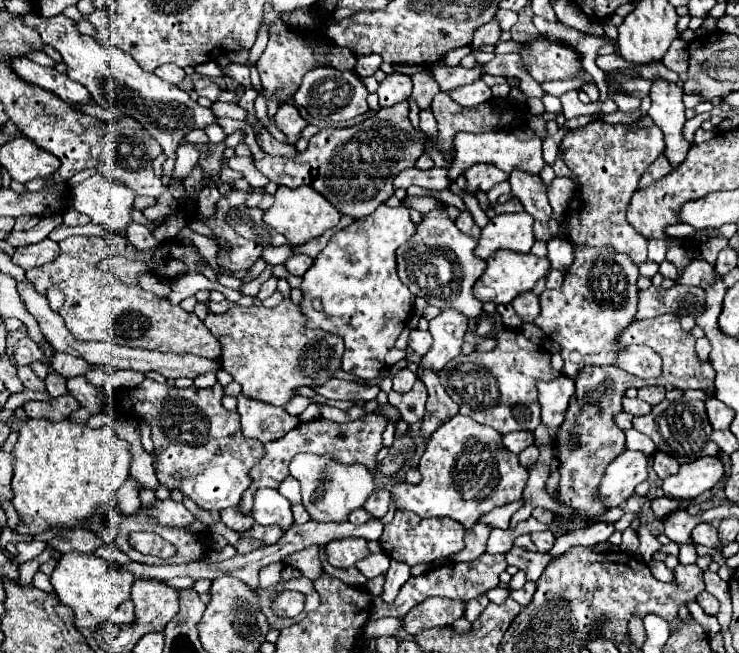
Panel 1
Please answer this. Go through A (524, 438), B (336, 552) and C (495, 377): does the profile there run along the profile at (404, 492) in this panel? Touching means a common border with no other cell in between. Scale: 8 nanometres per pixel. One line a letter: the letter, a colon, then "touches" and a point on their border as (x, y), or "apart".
A: touches (506, 448)
B: apart
C: touches (479, 422)

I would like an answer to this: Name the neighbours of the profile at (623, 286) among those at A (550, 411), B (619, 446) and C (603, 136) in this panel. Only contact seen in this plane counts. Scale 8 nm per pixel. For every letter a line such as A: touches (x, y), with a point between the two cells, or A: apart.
A: touches (567, 376)
B: touches (611, 365)
C: touches (611, 248)

